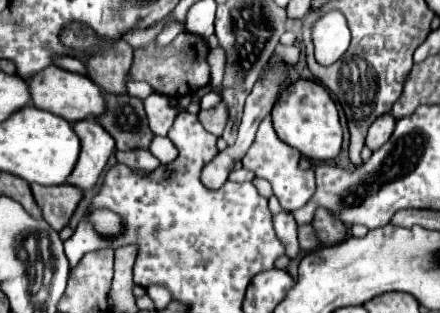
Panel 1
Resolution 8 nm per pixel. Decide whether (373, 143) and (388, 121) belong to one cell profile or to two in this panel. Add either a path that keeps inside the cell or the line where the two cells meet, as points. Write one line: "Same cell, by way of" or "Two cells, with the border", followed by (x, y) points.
Same cell, by way of (379, 133)

